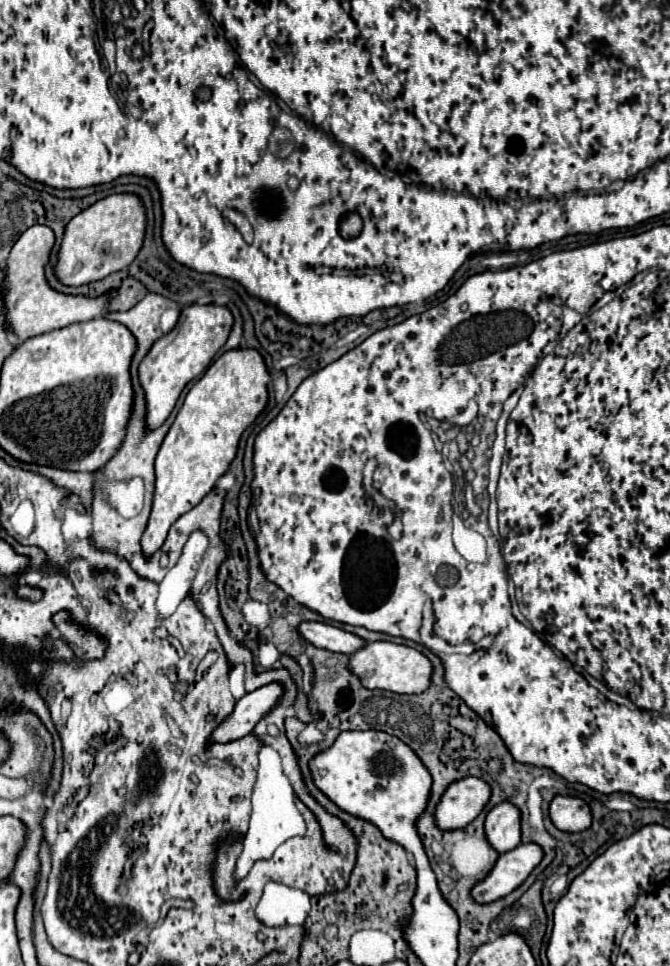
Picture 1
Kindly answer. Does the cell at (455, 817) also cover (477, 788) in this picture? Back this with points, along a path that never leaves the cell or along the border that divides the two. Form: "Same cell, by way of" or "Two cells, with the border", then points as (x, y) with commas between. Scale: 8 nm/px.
Same cell, by way of (462, 799)

